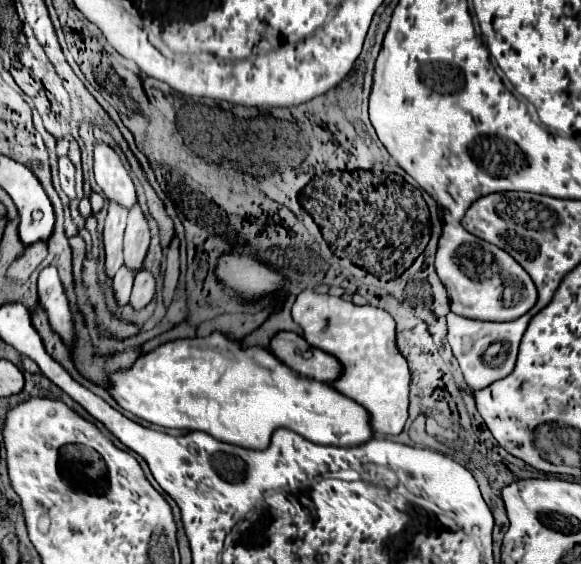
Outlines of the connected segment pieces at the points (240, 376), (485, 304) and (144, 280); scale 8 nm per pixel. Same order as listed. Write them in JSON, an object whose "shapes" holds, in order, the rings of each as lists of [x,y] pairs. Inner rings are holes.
{"shapes":[[[[212,332],[212,336],[206,338],[174,340],[170,344],[162,344],[152,352],[139,356],[130,370],[112,374],[110,380],[112,398],[134,416],[162,428],[200,430],[220,442],[236,444],[248,450],[266,450],[272,432],[278,428],[288,428],[316,444],[342,448],[366,444],[374,436],[370,414],[364,410],[364,406],[340,394],[330,384],[300,376],[276,356],[272,356],[268,348],[250,346],[244,350],[238,340],[228,338],[224,332]]],[[[446,224],[440,236],[436,272],[448,290],[452,312],[464,318],[508,322],[524,316],[538,300],[530,274],[508,252],[472,236],[460,224]]],[[[140,270],[134,278],[134,286],[132,286],[132,294],[130,294],[130,306],[132,310],[140,310],[144,308],[150,300],[154,298],[154,278],[150,272]]]]}

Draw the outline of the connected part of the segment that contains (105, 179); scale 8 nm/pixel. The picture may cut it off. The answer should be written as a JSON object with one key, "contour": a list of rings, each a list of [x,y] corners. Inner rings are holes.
{"contour":[[[96,144],[94,148],[94,176],[96,184],[110,202],[116,202],[126,210],[136,204],[132,178],[122,166],[118,154],[106,144]]]}

